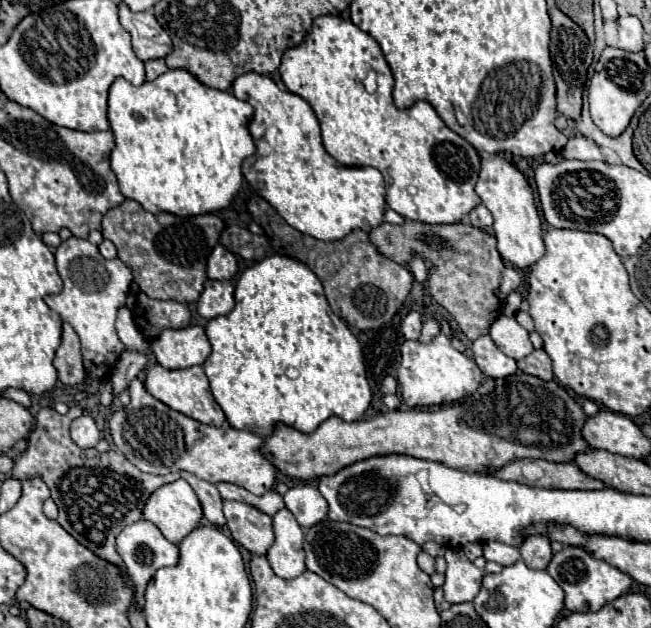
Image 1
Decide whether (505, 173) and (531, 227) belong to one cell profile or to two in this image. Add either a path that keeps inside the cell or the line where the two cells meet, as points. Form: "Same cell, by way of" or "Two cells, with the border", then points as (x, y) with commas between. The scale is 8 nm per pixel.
Same cell, by way of (510, 199), (522, 217), (530, 226)

